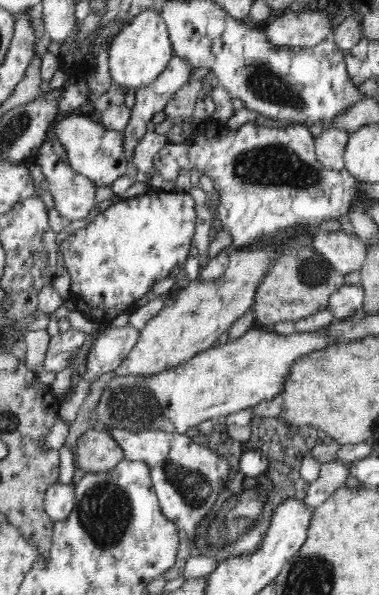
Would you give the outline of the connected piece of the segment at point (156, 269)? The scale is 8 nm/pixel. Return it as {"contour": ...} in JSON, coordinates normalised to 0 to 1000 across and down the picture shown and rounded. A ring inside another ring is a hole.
{"contour":[[[393,319],[383,328],[367,328],[340,338],[303,339],[288,346],[272,358],[261,356],[251,368],[230,376],[224,382],[203,385],[193,393],[182,393],[158,410],[156,422],[161,422],[169,435],[169,447],[185,462],[185,503],[193,506],[193,516],[203,523],[222,526],[227,533],[245,543],[282,545],[301,538],[311,529],[340,524],[351,519],[351,511],[367,501],[377,499],[383,492],[398,487],[425,469],[435,469],[451,462],[451,455],[462,449],[478,449],[499,425],[504,425],[504,412],[509,412],[509,395],[515,395],[515,338],[499,324],[433,324],[433,321]]]}

